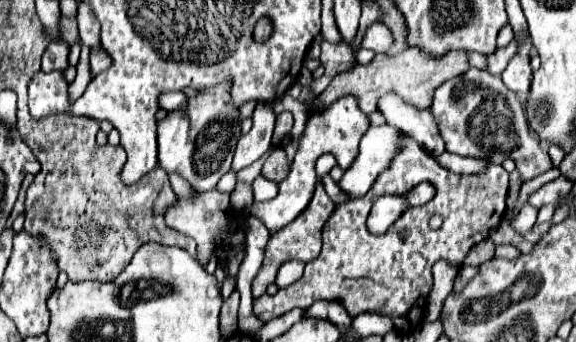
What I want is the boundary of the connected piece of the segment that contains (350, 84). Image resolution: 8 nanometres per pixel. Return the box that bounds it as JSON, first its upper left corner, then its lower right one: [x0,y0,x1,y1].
[313,47,469,113]

